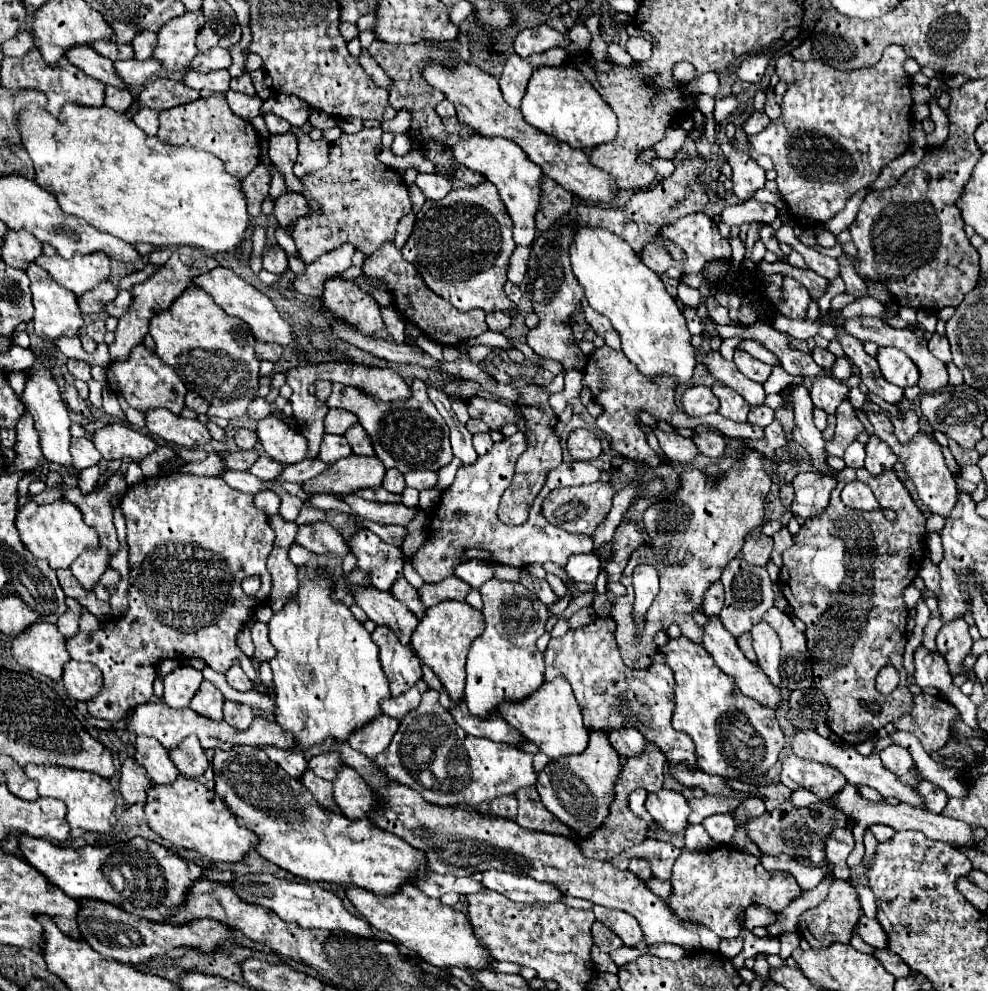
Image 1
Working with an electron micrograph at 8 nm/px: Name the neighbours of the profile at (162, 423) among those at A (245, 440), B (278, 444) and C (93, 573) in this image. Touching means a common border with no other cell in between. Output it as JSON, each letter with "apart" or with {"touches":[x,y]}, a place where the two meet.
{"A":"apart","B":"apart","C":"apart"}

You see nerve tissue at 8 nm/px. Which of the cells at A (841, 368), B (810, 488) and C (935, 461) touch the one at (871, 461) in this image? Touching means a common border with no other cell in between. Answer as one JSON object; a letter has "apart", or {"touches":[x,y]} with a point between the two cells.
{"A":"apart","B":"apart","C":{"touches":[887,444]}}

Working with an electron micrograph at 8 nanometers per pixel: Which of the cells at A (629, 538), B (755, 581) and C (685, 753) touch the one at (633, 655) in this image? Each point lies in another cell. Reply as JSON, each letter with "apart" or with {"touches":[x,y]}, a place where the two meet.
{"A":{"touches":[632,552]},"B":{"touches":[727,565]},"C":{"touches":[620,652]}}

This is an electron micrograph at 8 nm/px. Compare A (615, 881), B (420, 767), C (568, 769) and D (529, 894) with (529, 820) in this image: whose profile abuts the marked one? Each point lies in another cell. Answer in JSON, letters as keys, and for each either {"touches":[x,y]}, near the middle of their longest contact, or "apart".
{"A":{"touches":[543,831]},"B":{"touches":[523,789]},"C":{"touches":[552,813]},"D":"apart"}

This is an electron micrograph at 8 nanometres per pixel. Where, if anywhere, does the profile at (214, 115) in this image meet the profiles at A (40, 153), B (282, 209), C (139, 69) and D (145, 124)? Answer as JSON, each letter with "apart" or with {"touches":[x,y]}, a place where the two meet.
{"A":{"touches":[204,151]},"B":"apart","C":"apart","D":{"touches":[159,124]}}

